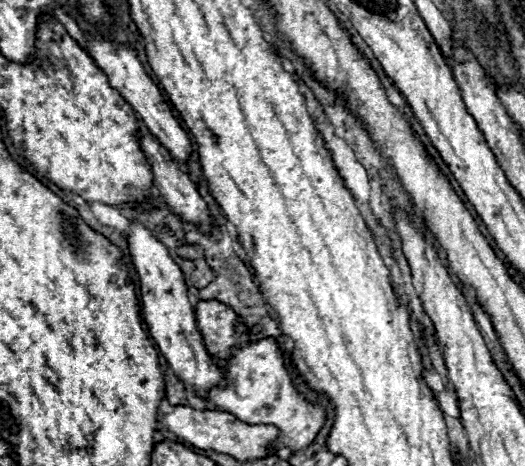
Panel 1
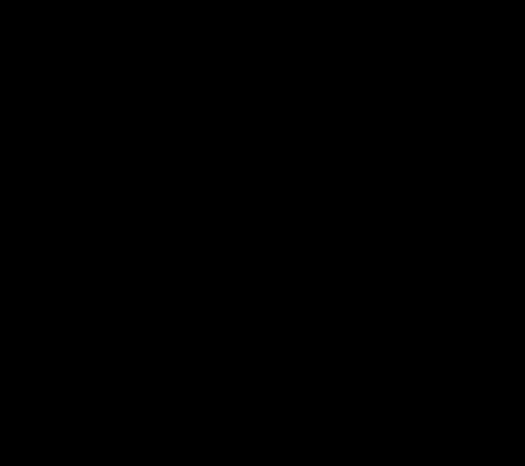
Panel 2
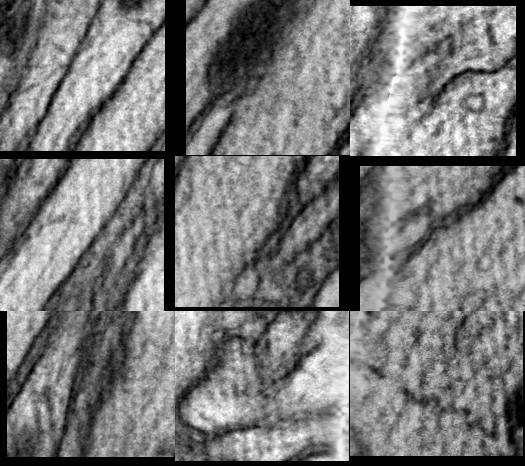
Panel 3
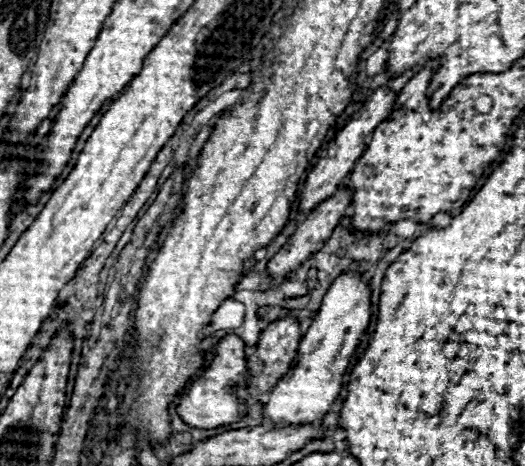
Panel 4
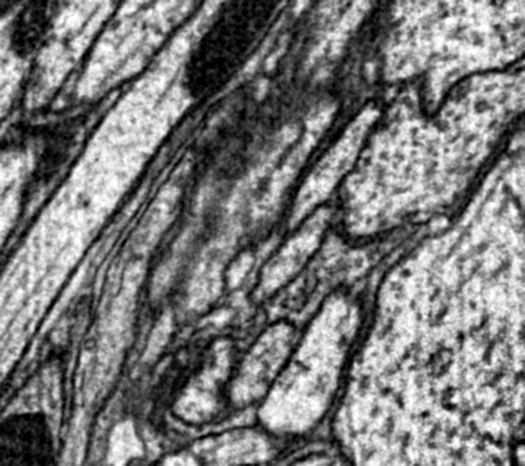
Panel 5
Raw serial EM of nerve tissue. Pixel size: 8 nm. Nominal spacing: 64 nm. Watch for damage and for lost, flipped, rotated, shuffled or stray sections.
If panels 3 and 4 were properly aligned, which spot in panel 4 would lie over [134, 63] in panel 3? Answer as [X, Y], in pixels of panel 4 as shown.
[145, 61]

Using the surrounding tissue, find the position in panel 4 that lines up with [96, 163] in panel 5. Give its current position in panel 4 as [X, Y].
[96, 163]

